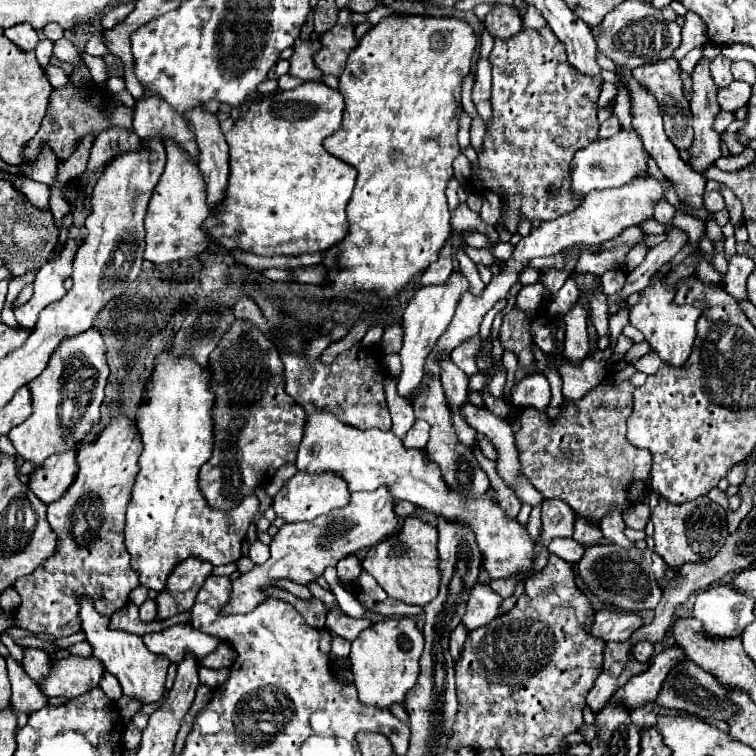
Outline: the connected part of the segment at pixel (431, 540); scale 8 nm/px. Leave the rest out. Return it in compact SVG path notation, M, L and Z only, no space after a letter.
M411 516L405 518L401 530L391 538L371 546L361 562L363 570L371 574L387 596L403 600L405 604L425 606L439 590L439 556L437 556L437 528Z

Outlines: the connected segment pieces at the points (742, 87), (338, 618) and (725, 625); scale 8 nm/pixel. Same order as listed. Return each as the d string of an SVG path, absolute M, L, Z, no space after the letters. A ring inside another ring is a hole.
M731 82L731 86L725 86L725 88L719 88L717 90L717 102L723 110L729 110L729 112L735 112L739 110L741 106L747 104L751 96L751 86L747 82Z
M335 608L335 610L329 610L327 612L327 628L333 630L335 634L343 636L345 640L353 642L365 628L369 628L371 622L369 620L357 620L357 618L351 618L347 614L341 612L341 608Z
M721 584L697 594L693 616L705 624L709 636L739 636L753 616L753 598L739 594L731 584Z

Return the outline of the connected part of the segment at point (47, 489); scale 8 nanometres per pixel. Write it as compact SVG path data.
M75 450L67 454L53 454L47 462L43 462L43 466L37 466L29 474L29 488L39 500L51 504L73 484L77 474L75 456Z

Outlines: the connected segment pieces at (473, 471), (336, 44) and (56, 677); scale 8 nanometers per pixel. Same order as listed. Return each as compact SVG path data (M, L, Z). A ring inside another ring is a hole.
M427 374L425 386L415 396L413 408L415 408L415 416L427 420L429 426L431 426L431 436L429 436L429 442L425 446L425 452L429 454L429 458L433 462L437 462L441 466L443 478L447 480L451 490L457 490L457 492L463 492L463 494L483 494L483 492L487 492L489 490L487 474L483 472L483 468L475 460L473 450L469 446L463 446L459 442L459 438L455 438L455 430L451 430L451 416L449 416L449 410L447 410L447 400L445 400L443 386L441 386L439 378L435 378L433 374Z
M345 6L339 10L337 24L331 30L327 30L325 34L321 34L321 38L319 38L321 50L313 56L317 68L323 74L331 74L337 78L341 76L347 56L357 44L353 30L355 30L355 22L351 20L351 10Z
M67 656L67 658L51 658L51 674L39 682L39 690L47 694L47 698L75 698L85 694L91 688L99 686L103 676L103 664L89 656Z

